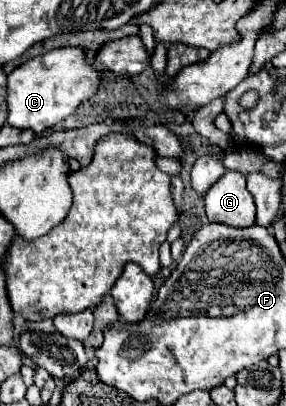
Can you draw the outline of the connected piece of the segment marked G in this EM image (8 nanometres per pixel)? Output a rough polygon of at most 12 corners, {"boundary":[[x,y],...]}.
{"boundary":[[226,171],[208,189],[208,221],[256,225],[246,177]]}

